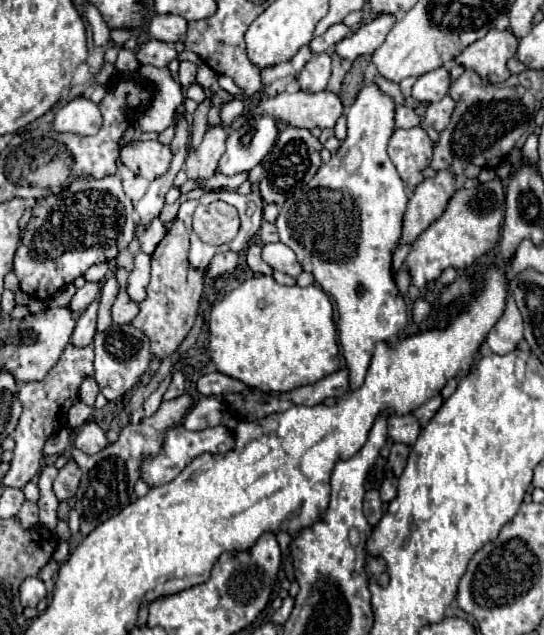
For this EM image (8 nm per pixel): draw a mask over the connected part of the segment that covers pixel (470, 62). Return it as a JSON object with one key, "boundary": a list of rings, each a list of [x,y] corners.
{"boundary":[[[489,30],[485,38],[467,46],[453,62],[463,64],[463,68],[471,68],[479,74],[479,78],[487,78],[491,84],[505,82],[509,78],[507,60],[517,52],[517,38],[509,30]]]}

